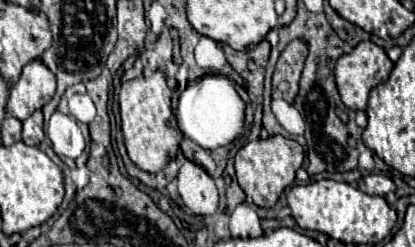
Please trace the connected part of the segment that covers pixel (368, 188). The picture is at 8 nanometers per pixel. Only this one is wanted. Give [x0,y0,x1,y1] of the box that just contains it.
[357,173,395,197]

